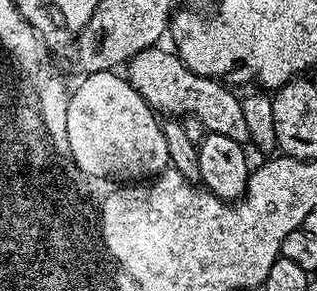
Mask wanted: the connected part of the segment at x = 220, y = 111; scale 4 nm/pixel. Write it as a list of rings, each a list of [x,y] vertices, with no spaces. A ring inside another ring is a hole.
[[[162,45],[150,46],[148,50],[137,52],[126,63],[125,77],[131,87],[147,101],[152,110],[163,116],[191,115],[201,120],[209,134],[229,136],[229,140],[246,143],[245,112],[240,95],[226,90],[222,81],[194,74],[170,49],[162,50]]]

